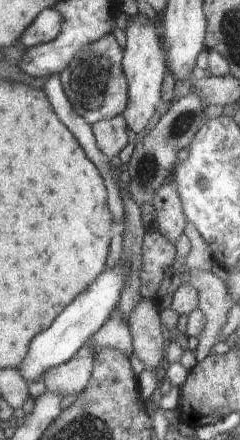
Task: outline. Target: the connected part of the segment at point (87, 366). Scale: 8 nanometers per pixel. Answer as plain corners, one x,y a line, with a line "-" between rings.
91,341
79,350
74,359
48,371
43,376
47,389
59,397
85,392
90,384
98,350

